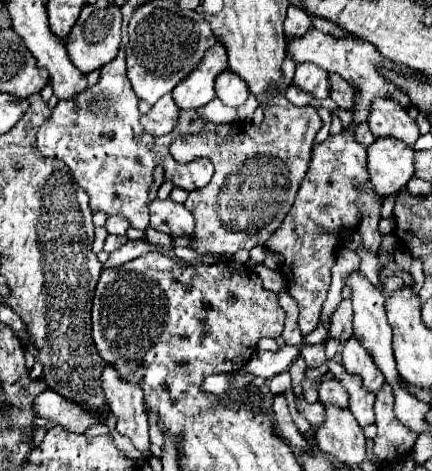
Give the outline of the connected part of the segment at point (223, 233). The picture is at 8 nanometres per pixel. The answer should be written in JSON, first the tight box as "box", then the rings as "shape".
{"box":[170,97,322,255],"shape":[[[274,97],[274,105],[264,109],[264,119],[260,125],[250,121],[236,121],[226,125],[208,123],[208,127],[198,137],[186,137],[174,141],[170,145],[170,153],[176,161],[188,163],[192,155],[206,155],[214,165],[214,175],[208,185],[198,191],[192,191],[184,203],[184,207],[194,215],[196,227],[192,237],[196,239],[194,247],[198,253],[216,253],[216,255],[234,255],[238,249],[252,249],[256,245],[264,245],[266,237],[278,229],[294,203],[296,191],[306,175],[310,163],[310,151],[316,133],[322,127],[322,119],[316,107],[298,109],[290,105],[290,101],[282,97]]]}

